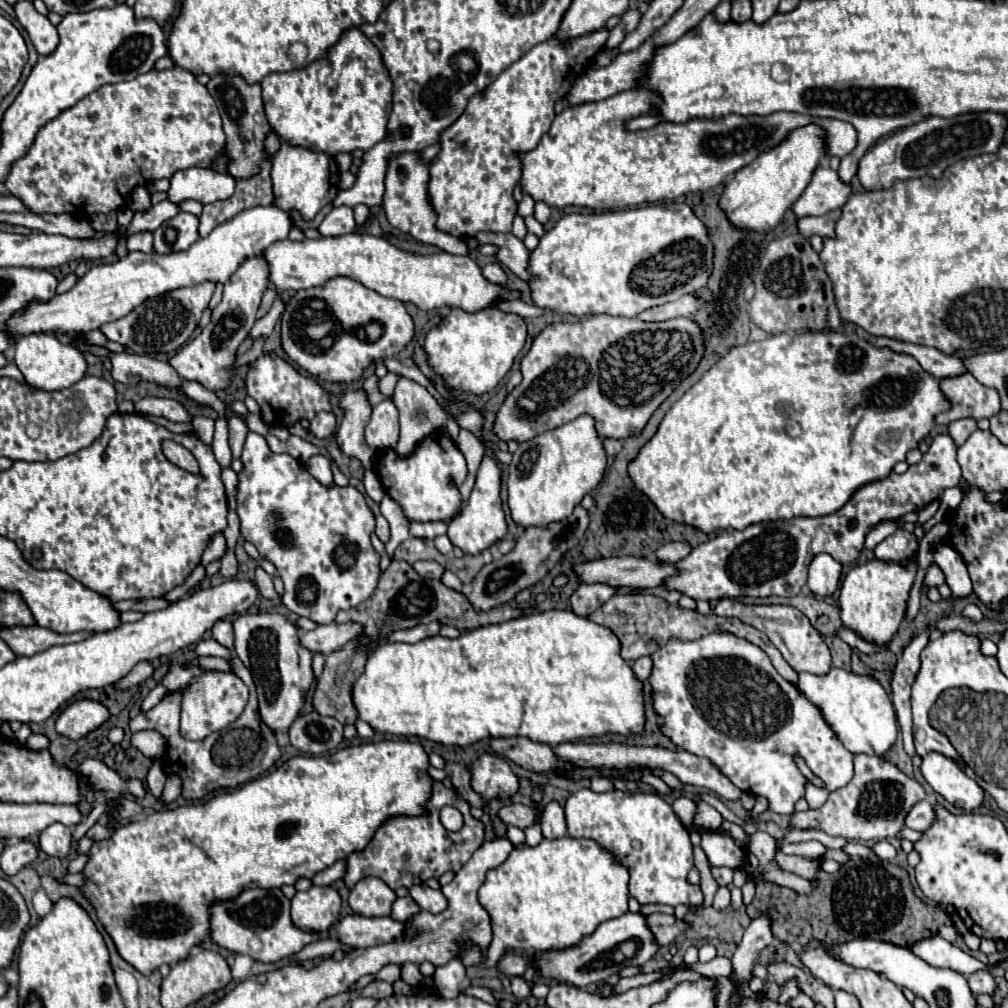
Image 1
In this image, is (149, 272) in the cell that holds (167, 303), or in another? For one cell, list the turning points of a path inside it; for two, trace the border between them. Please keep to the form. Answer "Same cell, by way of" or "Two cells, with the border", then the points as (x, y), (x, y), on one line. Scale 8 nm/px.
Two cells, with the border (100, 329), (110, 322), (124, 318), (134, 308), (148, 300), (148, 298), (155, 298), (178, 288), (197, 286), (202, 282), (210, 281), (215, 283)

